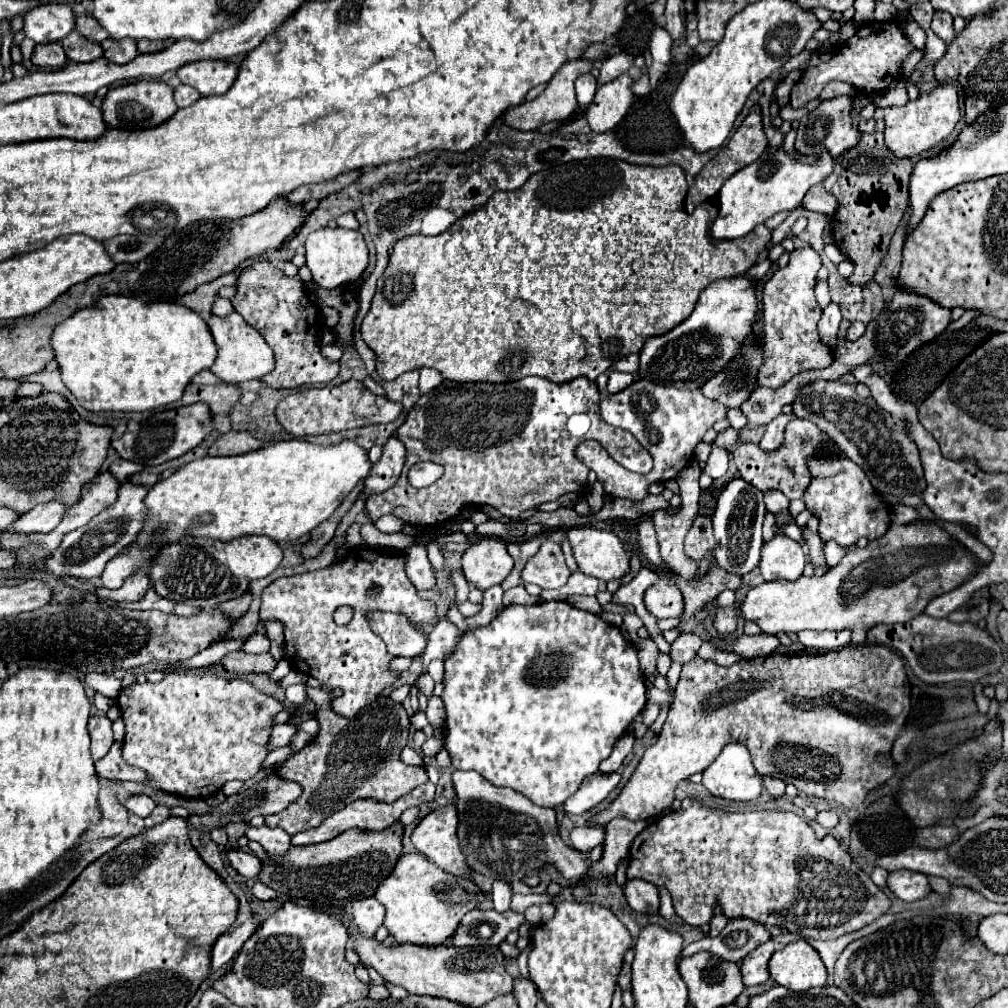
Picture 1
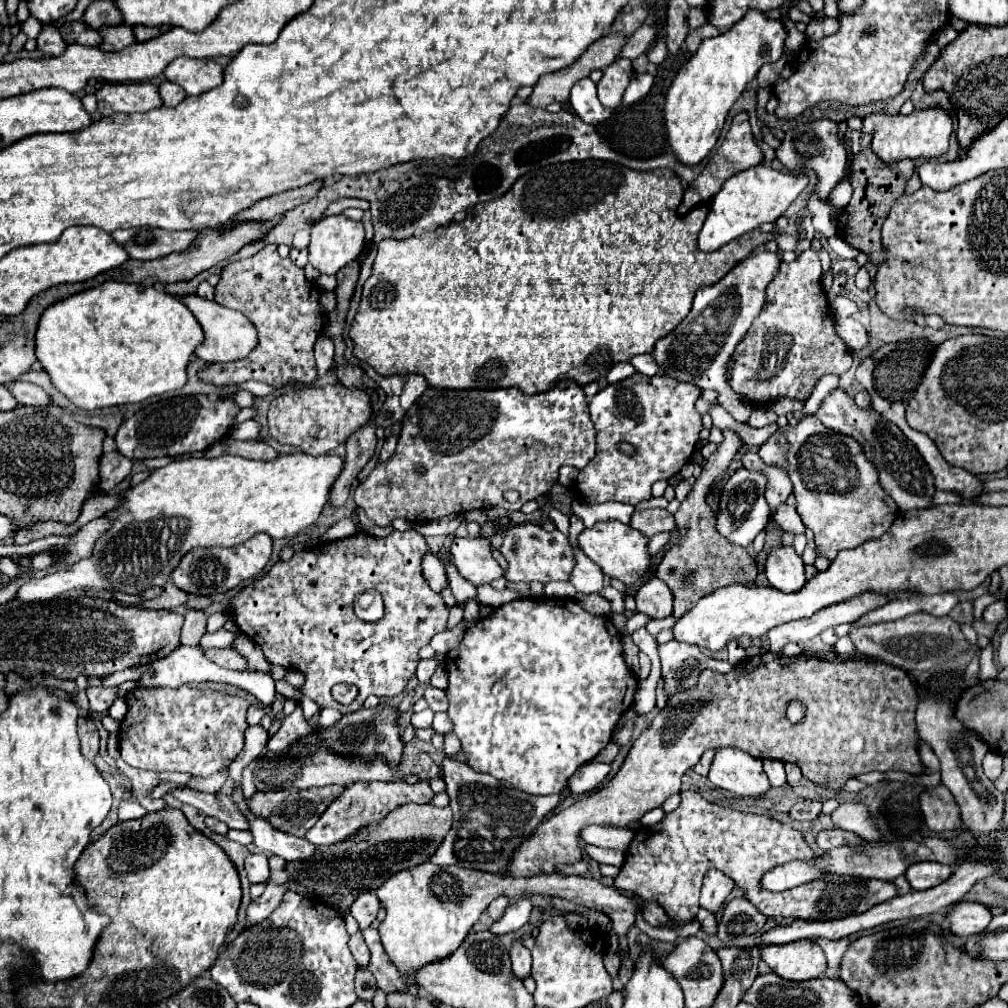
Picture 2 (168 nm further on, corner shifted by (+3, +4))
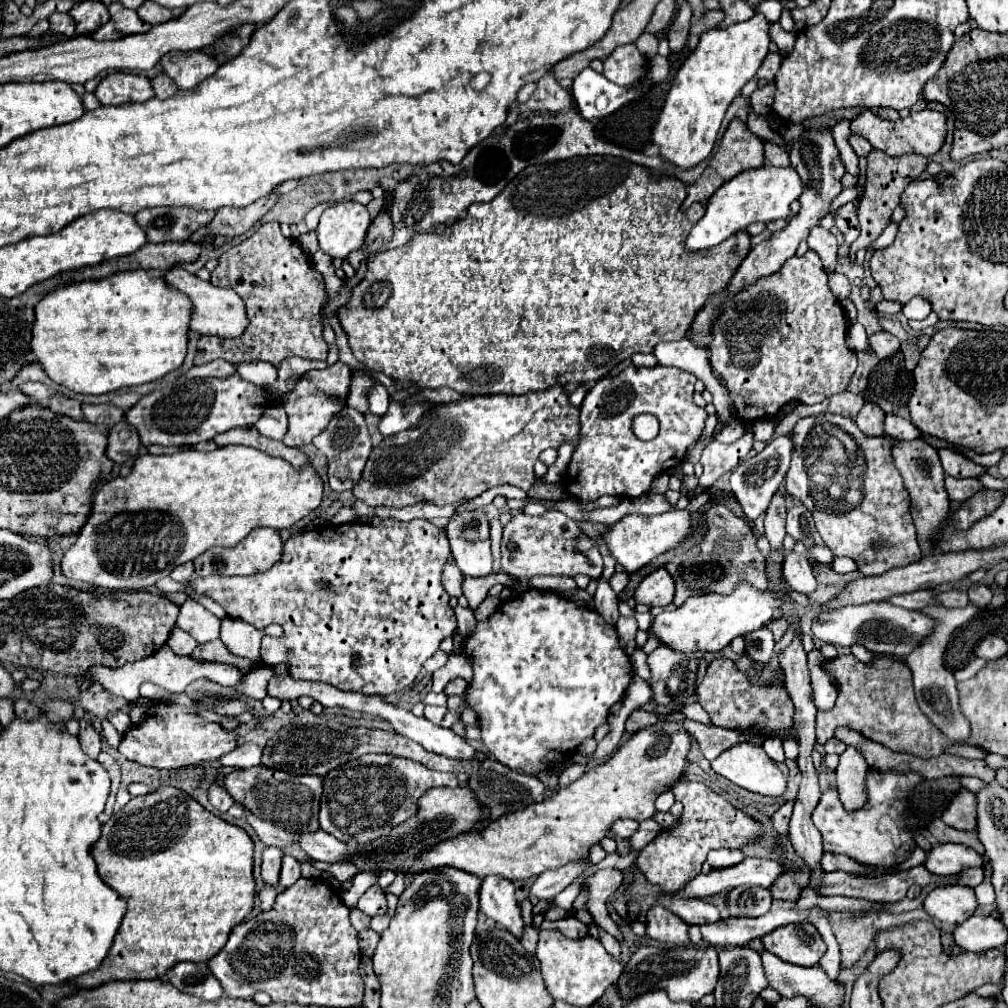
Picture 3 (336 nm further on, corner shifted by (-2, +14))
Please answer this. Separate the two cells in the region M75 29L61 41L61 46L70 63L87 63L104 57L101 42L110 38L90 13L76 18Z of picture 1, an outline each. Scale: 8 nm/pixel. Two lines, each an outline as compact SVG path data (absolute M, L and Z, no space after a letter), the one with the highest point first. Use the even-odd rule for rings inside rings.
M89 12L84 16L76 18L75 25L75 30L79 32L79 35L84 36L86 40L91 42L101 45L103 40L110 38L106 30L97 23L97 20L93 19Z
M75 29L65 36L60 43L70 63L87 63L104 57L104 51L100 44L86 40Z

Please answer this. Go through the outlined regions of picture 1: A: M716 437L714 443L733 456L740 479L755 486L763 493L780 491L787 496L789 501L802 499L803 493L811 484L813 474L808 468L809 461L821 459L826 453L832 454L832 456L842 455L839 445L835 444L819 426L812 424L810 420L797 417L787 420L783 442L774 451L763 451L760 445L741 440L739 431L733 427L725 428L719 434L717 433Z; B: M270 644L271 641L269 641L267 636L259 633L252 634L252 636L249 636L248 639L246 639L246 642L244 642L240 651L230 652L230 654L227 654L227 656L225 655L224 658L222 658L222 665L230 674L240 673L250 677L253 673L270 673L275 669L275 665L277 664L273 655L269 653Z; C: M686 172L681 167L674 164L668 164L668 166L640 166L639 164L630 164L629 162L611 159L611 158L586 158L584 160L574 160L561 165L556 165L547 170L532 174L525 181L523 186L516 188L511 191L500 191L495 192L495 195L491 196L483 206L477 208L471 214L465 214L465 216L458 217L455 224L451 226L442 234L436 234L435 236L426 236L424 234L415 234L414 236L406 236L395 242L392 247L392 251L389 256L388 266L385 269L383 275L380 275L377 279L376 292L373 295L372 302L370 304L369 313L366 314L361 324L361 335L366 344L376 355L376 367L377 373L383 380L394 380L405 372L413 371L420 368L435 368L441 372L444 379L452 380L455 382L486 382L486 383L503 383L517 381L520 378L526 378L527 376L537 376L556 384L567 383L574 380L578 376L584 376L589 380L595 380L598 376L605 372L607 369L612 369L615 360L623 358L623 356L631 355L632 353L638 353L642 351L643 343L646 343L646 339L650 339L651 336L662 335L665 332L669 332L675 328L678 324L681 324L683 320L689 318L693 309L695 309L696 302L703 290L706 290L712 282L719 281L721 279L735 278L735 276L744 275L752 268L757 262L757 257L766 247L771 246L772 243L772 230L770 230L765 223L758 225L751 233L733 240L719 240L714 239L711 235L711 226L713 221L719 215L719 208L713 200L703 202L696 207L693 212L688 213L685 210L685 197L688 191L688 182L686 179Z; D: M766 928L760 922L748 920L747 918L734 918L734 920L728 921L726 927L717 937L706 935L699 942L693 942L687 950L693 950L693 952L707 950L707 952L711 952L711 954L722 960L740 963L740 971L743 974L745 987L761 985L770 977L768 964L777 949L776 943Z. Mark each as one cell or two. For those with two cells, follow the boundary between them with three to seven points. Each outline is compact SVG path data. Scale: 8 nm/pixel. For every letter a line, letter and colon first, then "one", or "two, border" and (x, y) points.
A: one
B: two, border (240, 651), (254, 653), (268, 653)
C: one
D: two, border (771, 939), (765, 940), (739, 962)

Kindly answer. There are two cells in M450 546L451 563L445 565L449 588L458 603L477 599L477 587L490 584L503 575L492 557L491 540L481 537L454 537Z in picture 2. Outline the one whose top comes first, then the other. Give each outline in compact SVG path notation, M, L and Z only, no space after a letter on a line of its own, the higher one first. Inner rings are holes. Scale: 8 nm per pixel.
M454 537L449 556L458 573L476 587L490 584L503 575L503 570L492 557L491 540L481 537Z
M453 563L445 565L445 570L449 582L449 588L456 597L458 603L465 603L471 599L477 599L477 587L465 580L454 567Z

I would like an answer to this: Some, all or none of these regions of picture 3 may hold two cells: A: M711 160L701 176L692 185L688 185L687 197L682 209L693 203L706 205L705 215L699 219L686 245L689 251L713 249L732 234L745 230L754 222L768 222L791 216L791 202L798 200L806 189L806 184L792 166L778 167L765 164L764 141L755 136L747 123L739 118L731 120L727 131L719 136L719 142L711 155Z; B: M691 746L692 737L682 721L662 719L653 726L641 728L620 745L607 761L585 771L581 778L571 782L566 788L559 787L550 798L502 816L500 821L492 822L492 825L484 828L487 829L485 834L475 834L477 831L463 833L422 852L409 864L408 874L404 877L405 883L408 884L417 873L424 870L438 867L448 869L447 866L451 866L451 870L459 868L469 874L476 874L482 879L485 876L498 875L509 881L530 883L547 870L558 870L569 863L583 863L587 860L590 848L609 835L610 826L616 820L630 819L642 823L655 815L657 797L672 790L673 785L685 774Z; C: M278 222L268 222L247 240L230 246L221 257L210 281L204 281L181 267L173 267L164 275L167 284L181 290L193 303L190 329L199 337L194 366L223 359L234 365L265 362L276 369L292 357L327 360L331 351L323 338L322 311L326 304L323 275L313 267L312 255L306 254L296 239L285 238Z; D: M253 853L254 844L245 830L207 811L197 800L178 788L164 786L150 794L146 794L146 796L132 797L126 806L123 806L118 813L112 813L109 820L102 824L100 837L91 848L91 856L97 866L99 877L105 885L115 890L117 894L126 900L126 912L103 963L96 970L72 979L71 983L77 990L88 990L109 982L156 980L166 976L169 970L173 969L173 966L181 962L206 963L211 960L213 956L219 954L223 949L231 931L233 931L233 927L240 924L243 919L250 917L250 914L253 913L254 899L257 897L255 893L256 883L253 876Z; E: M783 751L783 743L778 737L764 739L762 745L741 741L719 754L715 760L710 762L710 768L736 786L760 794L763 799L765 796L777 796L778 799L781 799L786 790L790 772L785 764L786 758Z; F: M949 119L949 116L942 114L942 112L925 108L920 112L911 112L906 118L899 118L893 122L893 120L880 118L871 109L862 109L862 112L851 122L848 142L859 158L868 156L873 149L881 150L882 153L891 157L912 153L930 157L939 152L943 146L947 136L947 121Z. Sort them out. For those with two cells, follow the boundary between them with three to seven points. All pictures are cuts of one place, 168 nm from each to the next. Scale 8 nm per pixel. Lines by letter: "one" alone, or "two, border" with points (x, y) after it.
A: two, border (764, 164), (741, 170), (733, 177), (727, 179), (708, 198), (705, 202), (706, 204)
B: one
C: two, border (210, 280), (216, 286), (229, 287), (244, 302), (248, 325), (238, 337), (199, 337)
D: one
E: two, border (762, 744), (764, 751), (774, 761), (784, 763)
F: two, border (850, 133), (862, 135), (873, 148)

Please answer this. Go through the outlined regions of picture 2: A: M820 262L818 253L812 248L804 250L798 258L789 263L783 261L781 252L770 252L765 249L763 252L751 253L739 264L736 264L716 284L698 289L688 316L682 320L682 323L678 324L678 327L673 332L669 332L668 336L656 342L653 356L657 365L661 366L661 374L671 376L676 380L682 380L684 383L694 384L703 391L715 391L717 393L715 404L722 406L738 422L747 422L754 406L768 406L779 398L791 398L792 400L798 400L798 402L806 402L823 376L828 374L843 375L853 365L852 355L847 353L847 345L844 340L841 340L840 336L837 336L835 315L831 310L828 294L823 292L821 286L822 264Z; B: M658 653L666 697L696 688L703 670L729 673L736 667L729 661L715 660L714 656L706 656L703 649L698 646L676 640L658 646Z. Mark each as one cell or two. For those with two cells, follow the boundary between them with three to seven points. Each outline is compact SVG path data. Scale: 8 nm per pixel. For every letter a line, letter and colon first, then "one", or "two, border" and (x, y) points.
A: two, border (783, 261), (767, 284), (761, 310), (735, 345), (727, 370), (730, 387), (753, 406)
B: one

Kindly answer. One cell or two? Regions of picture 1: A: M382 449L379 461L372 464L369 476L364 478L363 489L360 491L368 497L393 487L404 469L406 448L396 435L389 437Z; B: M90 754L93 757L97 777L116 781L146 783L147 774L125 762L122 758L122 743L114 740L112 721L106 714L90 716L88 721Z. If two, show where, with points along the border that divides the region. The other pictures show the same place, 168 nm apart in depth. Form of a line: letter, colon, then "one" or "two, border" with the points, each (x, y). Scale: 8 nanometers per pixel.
A: one
B: two, border (116, 741), (101, 757), (94, 761)

